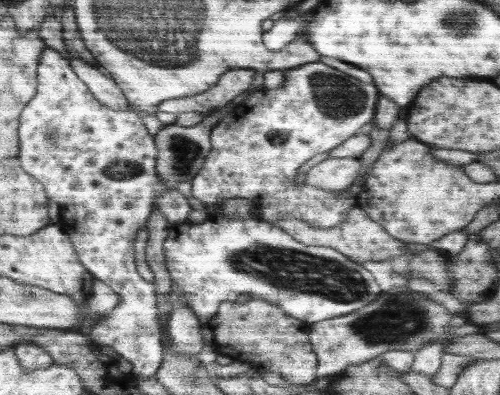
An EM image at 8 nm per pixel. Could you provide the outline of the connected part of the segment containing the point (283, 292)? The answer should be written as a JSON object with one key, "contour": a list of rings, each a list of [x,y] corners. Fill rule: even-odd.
{"contour":[[[258,217],[206,219],[201,223],[192,222],[192,225],[179,225],[175,229],[171,227],[162,248],[175,290],[186,296],[188,308],[197,316],[201,326],[207,325],[223,301],[243,293],[252,300],[259,298],[277,305],[287,315],[310,326],[335,315],[353,313],[373,303],[382,291],[371,272],[346,255],[335,249],[300,243],[279,226]]]}

